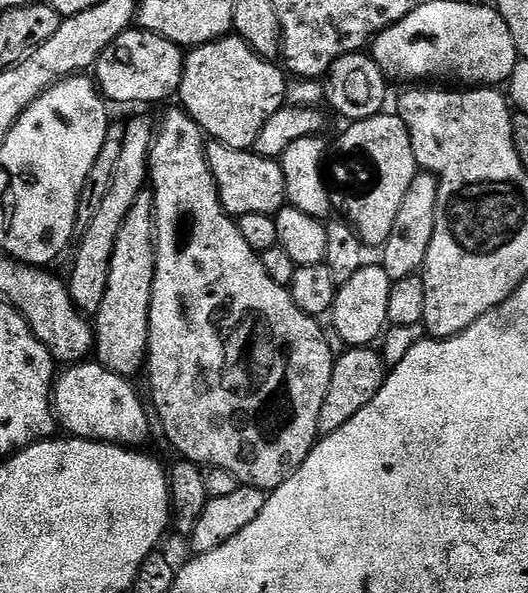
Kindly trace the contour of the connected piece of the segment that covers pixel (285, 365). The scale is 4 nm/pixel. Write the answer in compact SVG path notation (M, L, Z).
M174 107L174 108L175 108L175 109L171 109L171 110L169 110L169 111L168 111L168 113L167 113L167 114L165 114L165 115L164 115L164 117L163 117L163 118L161 118L161 119L160 119L160 121L157 121L157 132L156 132L156 135L155 135L155 140L154 140L154 141L152 141L152 142L151 142L151 163L150 163L150 166L149 166L149 185L150 185L150 188L151 188L151 189L152 189L152 190L153 190L153 220L154 220L154 222L155 222L155 278L154 278L154 279L153 279L153 291L152 291L152 292L151 292L151 306L150 306L150 307L149 307L149 327L148 327L148 328L147 328L147 360L146 360L146 362L145 362L145 374L146 374L146 373L147 373L147 377L148 377L148 379L149 379L149 380L151 380L151 401L152 401L152 403L153 403L153 404L155 404L155 413L156 413L156 414L155 414L155 413L154 413L154 416L155 416L155 417L156 417L156 418L157 418L157 421L158 421L158 417L157 417L157 416L159 416L159 421L160 421L160 423L161 423L161 424L163 424L163 433L164 433L164 435L165 435L165 436L167 436L167 441L168 441L168 443L169 443L169 444L171 444L171 445L172 445L172 447L173 447L173 448L175 448L175 449L176 449L176 451L177 451L177 452L179 452L179 454L178 454L178 456L179 456L179 457L180 457L180 458L182 458L182 460L185 460L185 461L193 461L193 462L195 462L195 464L196 464L196 465L198 465L198 466L200 466L200 467L210 467L210 468L212 468L212 469L224 469L224 470L225 470L225 471L229 471L229 475L233 475L233 476L234 476L234 477L235 477L235 478L237 478L237 480L239 480L239 483L240 483L240 485L252 485L252 487L253 487L253 488L255 488L255 489L261 489L261 490L264 490L264 491L270 491L270 490L272 490L272 489L276 489L276 487L278 487L278 485L279 485L279 484L280 484L280 483L281 483L281 482L283 482L283 481L284 481L284 480L285 480L285 478L286 478L286 477L287 477L287 476L289 476L289 474L291 474L291 473L292 473L292 471L293 471L293 470L294 470L294 469L296 469L296 468L297 468L297 466L299 466L299 464L300 464L300 463L301 463L301 462L302 462L302 461L304 461L304 459L305 459L305 458L307 458L307 456L308 456L308 455L309 455L309 451L310 451L310 450L311 450L311 449L312 449L312 448L313 448L313 447L314 447L314 445L315 445L315 443L316 443L316 440L317 440L317 438L318 438L318 437L319 437L319 436L320 436L320 431L319 431L319 428L318 428L318 427L317 427L317 419L318 419L318 418L319 418L319 416L320 416L320 415L321 415L321 403L325 403L325 395L326 395L326 394L327 394L327 393L328 393L328 391L329 391L329 379L333 379L333 367L334 367L334 366L335 366L335 359L336 359L336 354L335 354L335 353L334 353L334 352L332 352L332 353L331 353L331 345L330 345L330 343L329 343L329 342L327 342L327 337L326 337L326 335L325 335L325 334L323 334L323 329L322 329L322 327L321 327L321 326L319 326L319 325L322 325L322 324L320 324L320 322L319 322L319 321L318 321L318 320L316 320L316 318L313 318L313 317L311 317L311 316L310 316L310 315L308 315L308 313L306 313L306 312L305 312L305 311L301 311L301 310L300 310L300 309L298 309L298 307L296 307L296 305L295 305L295 304L294 304L294 303L293 303L293 299L292 299L292 298L291 298L291 291L290 291L290 288L288 288L288 286L285 286L285 285L278 285L278 284L277 284L277 283L273 283L273 279L269 279L269 275L265 275L265 267L261 267L261 259L260 259L260 258L259 258L259 254L258 254L258 253L255 253L255 252L254 252L254 251L253 251L253 247L249 247L249 243L245 243L245 239L244 239L244 238L242 238L242 236L241 236L241 231L240 231L240 230L239 230L239 227L238 227L238 224L237 224L237 221L236 221L236 218L234 218L234 217L232 217L232 216L230 216L230 215L228 215L228 213L227 213L227 212L226 212L226 211L225 211L225 207L224 207L224 206L223 206L223 204L222 204L222 203L221 203L221 199L220 199L220 198L219 198L219 192L218 192L218 191L217 191L217 189L216 189L216 187L215 187L215 180L214 180L214 179L213 179L213 175L212 175L212 174L211 174L211 172L210 172L210 171L209 171L209 163L208 163L208 162L207 162L207 154L206 154L206 152L205 152L205 134L204 134L204 132L203 132L203 130L202 130L202 129L200 129L200 127L199 127L199 125L198 125L198 124L197 124L197 123L196 123L196 122L195 122L195 120L193 120L193 119L192 119L192 117L190 117L190 115L189 115L189 114L188 114L188 113L185 113L185 112L183 112L183 110L182 110L182 108L179 108L179 107Z

